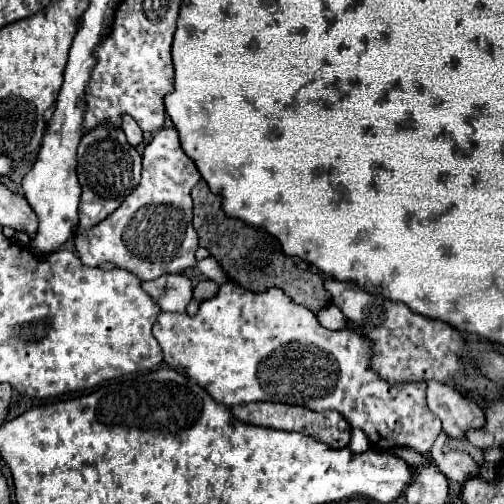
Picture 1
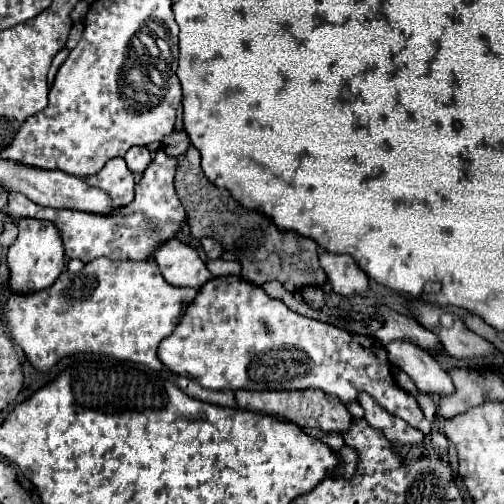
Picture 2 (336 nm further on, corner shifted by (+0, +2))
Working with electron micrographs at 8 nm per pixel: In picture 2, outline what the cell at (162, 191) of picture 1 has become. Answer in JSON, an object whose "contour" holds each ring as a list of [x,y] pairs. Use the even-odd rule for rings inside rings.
{"contour":[[[162,147],[156,151],[152,163],[146,167],[146,171],[142,173],[142,179],[136,183],[136,197],[130,205],[126,207],[116,207],[114,213],[110,213],[110,217],[102,217],[96,213],[80,213],[80,211],[72,211],[72,209],[50,209],[50,207],[42,207],[32,203],[28,197],[24,197],[22,193],[10,193],[8,197],[8,209],[6,213],[12,217],[36,217],[36,219],[50,219],[52,223],[58,225],[60,233],[62,233],[62,241],[66,247],[66,257],[70,259],[80,259],[84,263],[98,259],[98,257],[108,257],[114,261],[146,261],[154,257],[154,251],[158,251],[166,241],[174,239],[178,229],[186,223],[186,211],[176,195],[174,189],[174,173],[176,173],[176,165],[178,165],[178,157],[168,155]]]}

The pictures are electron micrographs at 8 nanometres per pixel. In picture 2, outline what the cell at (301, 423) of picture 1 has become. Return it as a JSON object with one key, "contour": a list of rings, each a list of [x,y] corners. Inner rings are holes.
{"contour":[[[306,389],[306,391],[238,391],[236,403],[240,409],[246,411],[258,411],[266,415],[280,415],[288,419],[290,423],[302,425],[302,427],[316,427],[326,433],[346,433],[352,423],[352,415],[348,413],[346,405],[338,401],[338,397],[322,393],[318,389]]]}

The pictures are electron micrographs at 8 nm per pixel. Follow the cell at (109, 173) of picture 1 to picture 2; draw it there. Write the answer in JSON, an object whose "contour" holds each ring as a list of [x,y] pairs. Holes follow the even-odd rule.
{"contour":[[[114,157],[94,177],[84,177],[86,183],[102,189],[114,201],[114,207],[124,207],[134,199],[134,175],[122,157]]]}

